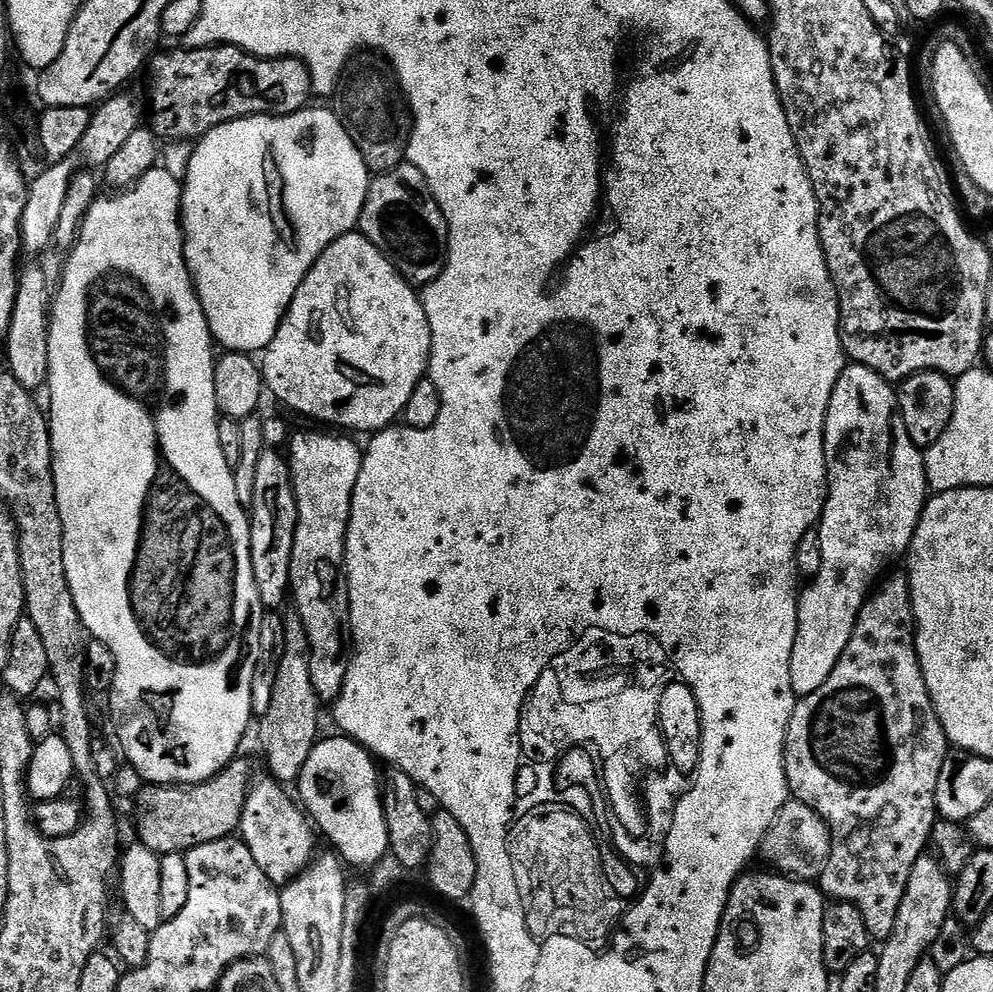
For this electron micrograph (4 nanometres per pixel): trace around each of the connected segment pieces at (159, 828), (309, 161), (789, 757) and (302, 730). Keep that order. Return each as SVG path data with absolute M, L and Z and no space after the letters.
M237 758L224 769L223 772L220 772L214 778L210 778L206 781L205 784L148 784L144 786L144 789L136 796L136 836L135 839L139 843L144 844L150 850L157 852L160 857L169 856L170 854L185 853L192 848L197 848L202 846L206 842L218 842L219 840L227 840L239 829L240 819L242 818L242 810L246 806L246 798L248 797L248 790L250 785L253 783L254 775L252 776L252 768L248 764L243 764L243 759Z
M305 106L300 112L285 116L244 116L241 120L231 120L212 128L195 141L196 149L188 160L188 173L182 176L182 195L180 198L180 214L184 230L184 258L188 262L188 273L196 286L196 296L200 300L202 310L208 319L212 331L212 339L221 349L229 352L263 353L268 343L274 338L282 318L288 312L290 302L302 286L309 270L318 262L318 258L338 238L353 231L360 223L362 206L368 197L370 173L358 146L344 129L344 121L331 107L312 108Z
M885 575L878 587L865 600L862 610L856 619L854 634L842 650L842 658L838 658L838 666L830 670L830 678L814 690L814 694L797 699L796 708L788 723L788 733L784 739L784 769L788 779L789 793L801 800L810 810L814 810L828 824L828 832L832 835L830 862L826 862L826 870L821 874L818 887L825 897L836 902L854 905L866 918L869 937L873 941L883 942L890 938L894 926L898 922L898 910L902 906L902 898L906 894L906 886L910 882L910 870L914 870L914 862L925 855L932 839L932 828L938 821L936 811L936 791L938 790L938 774L942 774L942 762L950 755L948 735L942 730L942 722L932 705L930 694L926 690L926 678L922 678L922 666L916 653L916 619L912 609L912 595L907 575Z
M295 614L283 617L282 647L279 649L280 660L275 661L276 677L274 678L274 694L270 698L270 710L259 717L260 748L264 751L264 760L268 763L267 775L281 786L295 785L302 774L302 766L306 766L306 758L310 758L312 748L318 743L316 731L320 728L320 707L322 701L314 690L314 682L310 682L310 642L304 629L304 622Z

